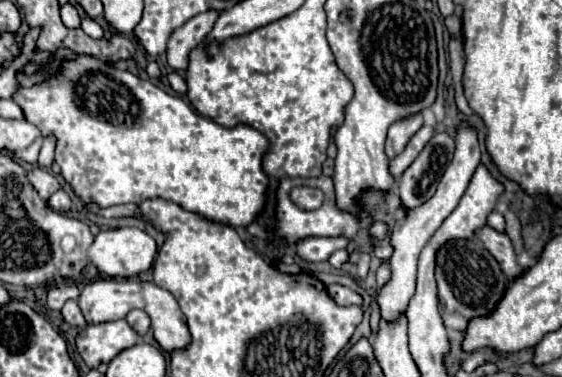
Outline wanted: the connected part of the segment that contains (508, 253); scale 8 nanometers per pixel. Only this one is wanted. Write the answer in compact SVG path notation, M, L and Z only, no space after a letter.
M486 226L486 228L478 228L478 236L476 236L476 238L478 238L478 240L484 244L484 248L500 262L500 266L504 268L504 272L506 272L506 276L508 276L510 282L512 282L518 274L524 272L524 268L516 262L516 254L514 254L512 244L510 244L510 238L508 238L506 234L502 234L502 232Z

